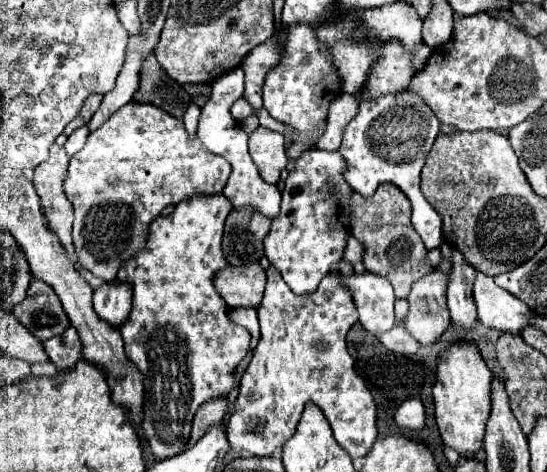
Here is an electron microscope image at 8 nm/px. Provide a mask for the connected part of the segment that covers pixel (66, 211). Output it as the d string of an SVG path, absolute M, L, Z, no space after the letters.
M57 144L49 148L49 158L41 162L33 170L33 186L41 198L41 210L47 220L47 226L55 232L63 248L71 254L73 238L71 238L71 224L73 224L73 206L69 204L63 182L67 176L69 156Z

